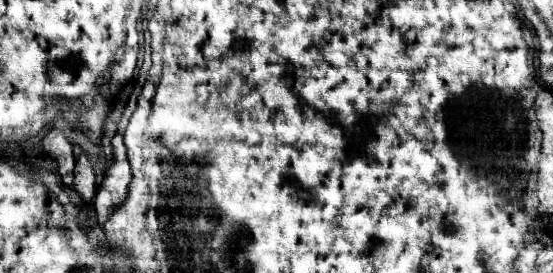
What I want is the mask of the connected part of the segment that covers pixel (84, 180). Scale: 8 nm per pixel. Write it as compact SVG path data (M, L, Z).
M74 146L74 156L76 156L76 166L74 166L74 188L80 194L84 202L90 202L94 198L96 186L94 186L94 172L92 172L92 162L84 156L80 146Z

